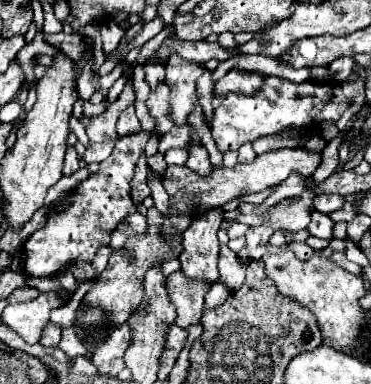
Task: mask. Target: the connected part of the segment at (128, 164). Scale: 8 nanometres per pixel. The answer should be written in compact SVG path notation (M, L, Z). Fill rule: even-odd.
M138 131L134 135L122 137L116 143L112 155L100 163L98 173L92 173L88 179L80 182L62 205L56 205L52 209L52 215L48 215L46 225L34 231L24 243L26 275L50 277L56 275L66 265L70 267L76 259L84 259L90 263L96 251L102 245L110 243L110 233L118 227L118 223L136 211L132 201L131 181L134 179L134 167L138 159L144 155L144 147L150 141L150 137L152 137L150 131Z

